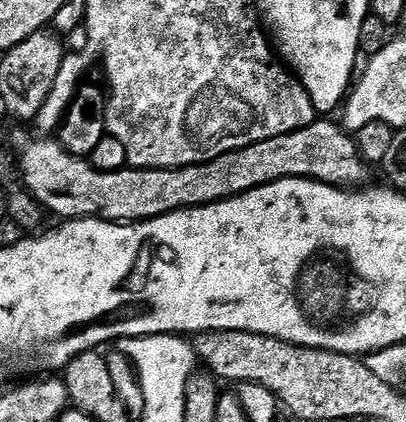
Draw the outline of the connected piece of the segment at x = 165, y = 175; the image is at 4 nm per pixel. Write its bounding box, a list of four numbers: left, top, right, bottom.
[18,119,369,223]

